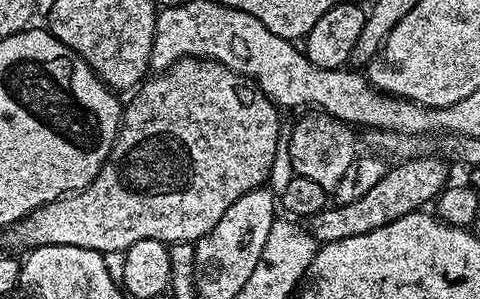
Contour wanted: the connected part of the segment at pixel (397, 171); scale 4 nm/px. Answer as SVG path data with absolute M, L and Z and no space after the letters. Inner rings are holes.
M436 155L393 164L393 169L391 166L362 199L345 205L329 204L328 208L307 218L306 228L317 243L334 243L338 239L354 239L354 235L378 231L378 227L386 227L386 223L394 223L394 219L402 219L402 215L423 210L427 206L424 204L435 202L449 184L448 169L443 164L447 165Z

